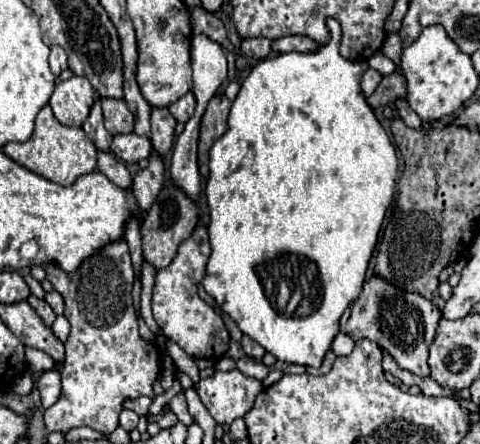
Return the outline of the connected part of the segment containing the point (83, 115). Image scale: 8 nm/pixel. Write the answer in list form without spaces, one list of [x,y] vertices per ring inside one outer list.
[[[73,75],[67,81],[55,85],[55,91],[49,99],[53,115],[59,123],[67,127],[81,127],[89,117],[91,105],[95,101],[95,89],[85,77]]]

